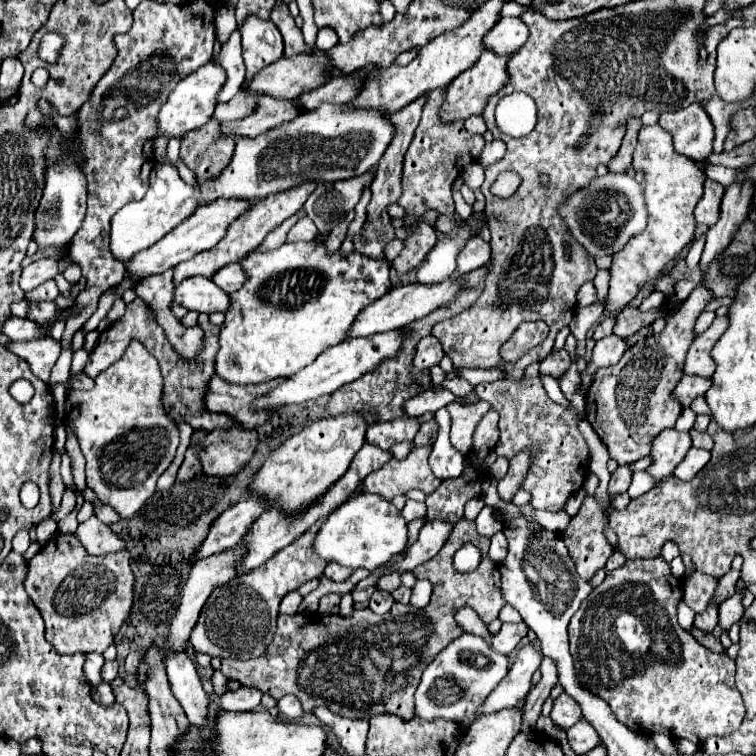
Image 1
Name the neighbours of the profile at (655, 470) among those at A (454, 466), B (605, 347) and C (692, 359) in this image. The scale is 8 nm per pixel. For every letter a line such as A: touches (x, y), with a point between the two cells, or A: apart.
A: apart
B: apart
C: apart

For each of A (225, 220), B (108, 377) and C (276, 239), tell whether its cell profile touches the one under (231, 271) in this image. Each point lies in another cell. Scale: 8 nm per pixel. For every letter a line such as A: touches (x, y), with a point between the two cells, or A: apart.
A: apart
B: apart
C: apart

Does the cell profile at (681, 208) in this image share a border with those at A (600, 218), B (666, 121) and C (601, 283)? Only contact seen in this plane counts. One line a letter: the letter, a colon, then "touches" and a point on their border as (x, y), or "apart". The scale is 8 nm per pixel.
A: touches (646, 220)
B: touches (674, 147)
C: touches (608, 283)

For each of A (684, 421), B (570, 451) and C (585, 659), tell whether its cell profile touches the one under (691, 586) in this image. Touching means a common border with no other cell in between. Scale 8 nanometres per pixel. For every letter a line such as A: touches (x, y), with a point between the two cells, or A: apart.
A: apart
B: apart
C: touches (682, 589)

